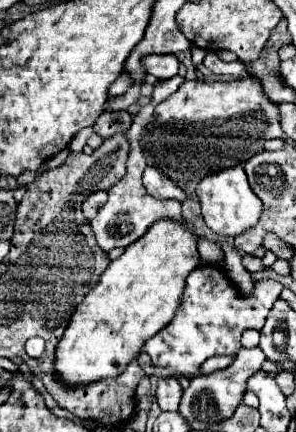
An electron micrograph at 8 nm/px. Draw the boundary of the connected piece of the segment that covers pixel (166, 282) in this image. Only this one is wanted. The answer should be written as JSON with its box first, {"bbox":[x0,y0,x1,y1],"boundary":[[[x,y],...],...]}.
{"bbox":[54,220,200,386],"boundary":[[[158,220],[136,244],[130,244],[118,260],[112,260],[106,272],[100,276],[98,284],[84,296],[76,306],[62,340],[56,346],[54,376],[68,386],[94,384],[104,378],[120,376],[126,366],[142,352],[148,338],[158,334],[166,324],[170,324],[182,296],[186,276],[198,266],[200,254],[196,248],[196,234],[190,222],[172,224],[170,220]]]}

